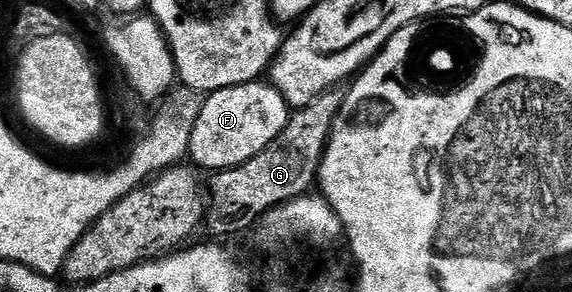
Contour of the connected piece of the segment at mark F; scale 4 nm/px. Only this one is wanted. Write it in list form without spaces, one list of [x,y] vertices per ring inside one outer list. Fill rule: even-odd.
[[[255,81],[209,92],[200,109],[200,117],[196,117],[196,129],[192,129],[189,158],[194,159],[195,168],[201,169],[203,172],[206,170],[206,173],[227,171],[236,165],[244,165],[244,161],[252,161],[252,157],[256,157],[256,153],[260,153],[265,147],[272,145],[272,141],[276,141],[276,137],[280,137],[280,133],[288,125],[291,114],[292,108],[286,98],[266,81]]]

